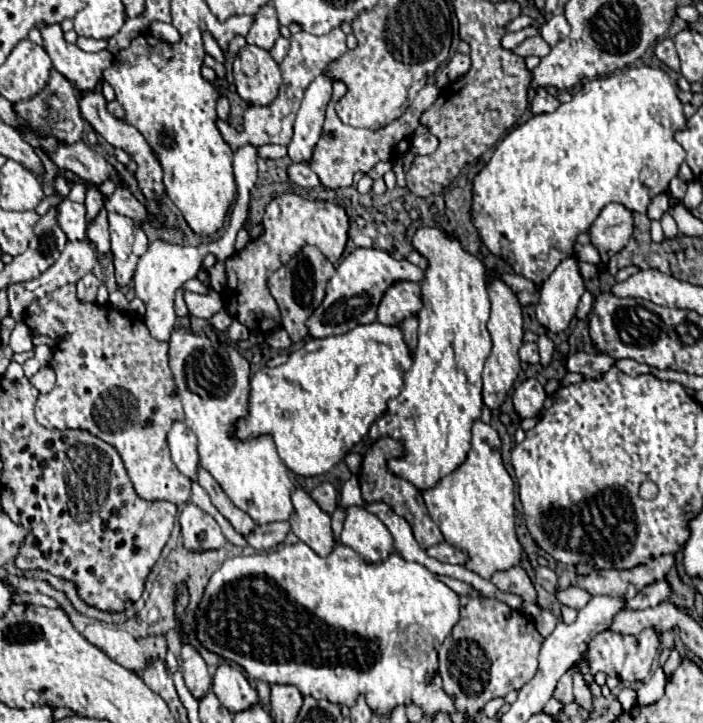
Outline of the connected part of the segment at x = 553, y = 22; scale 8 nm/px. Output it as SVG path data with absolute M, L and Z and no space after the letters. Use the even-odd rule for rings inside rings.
M553 16L547 20L547 24L541 28L541 36L549 46L555 46L559 40L569 36L569 22L565 16Z

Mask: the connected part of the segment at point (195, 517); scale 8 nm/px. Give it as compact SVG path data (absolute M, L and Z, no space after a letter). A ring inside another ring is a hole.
M187 502L179 516L181 524L181 534L183 534L183 544L189 550L211 550L211 548L221 548L225 544L225 536L215 522L215 518L207 512L203 512L199 506L193 502Z

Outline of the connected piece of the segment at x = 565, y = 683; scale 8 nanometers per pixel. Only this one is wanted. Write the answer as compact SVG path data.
M569 670L561 680L559 680L559 684L557 684L557 690L555 690L555 698L557 700L561 700L563 704L569 704L574 700L573 695L573 686L571 686L571 674L573 674L573 670Z

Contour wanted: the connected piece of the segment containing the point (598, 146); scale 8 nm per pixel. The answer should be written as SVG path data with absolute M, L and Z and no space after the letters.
M639 66L639 68L619 69L617 72L609 74L609 76L603 76L603 78L587 82L573 96L571 102L561 104L553 114L533 116L525 124L521 124L515 130L511 130L503 138L503 142L497 146L497 150L495 150L493 158L489 160L489 164L473 180L473 210L471 210L471 214L473 214L473 222L475 222L475 228L479 230L479 236L481 236L483 244L493 254L505 258L513 266L515 274L521 274L521 276L533 280L535 284L541 284L541 282L545 282L549 278L549 274L557 268L557 264L561 260L565 260L565 258L569 258L573 254L573 246L575 246L577 234L587 232L587 228L591 226L591 222L595 220L595 216L601 212L603 206L607 206L609 202L617 202L617 204L623 204L625 208L629 208L631 212L647 212L651 200L657 194L661 194L661 192L665 192L669 188L671 178L677 176L679 166L685 162L685 150L681 148L681 144L677 144L677 140L673 140L675 132L679 132L687 124L687 118L683 114L683 102L679 100L677 94L679 94L677 84L661 68Z

